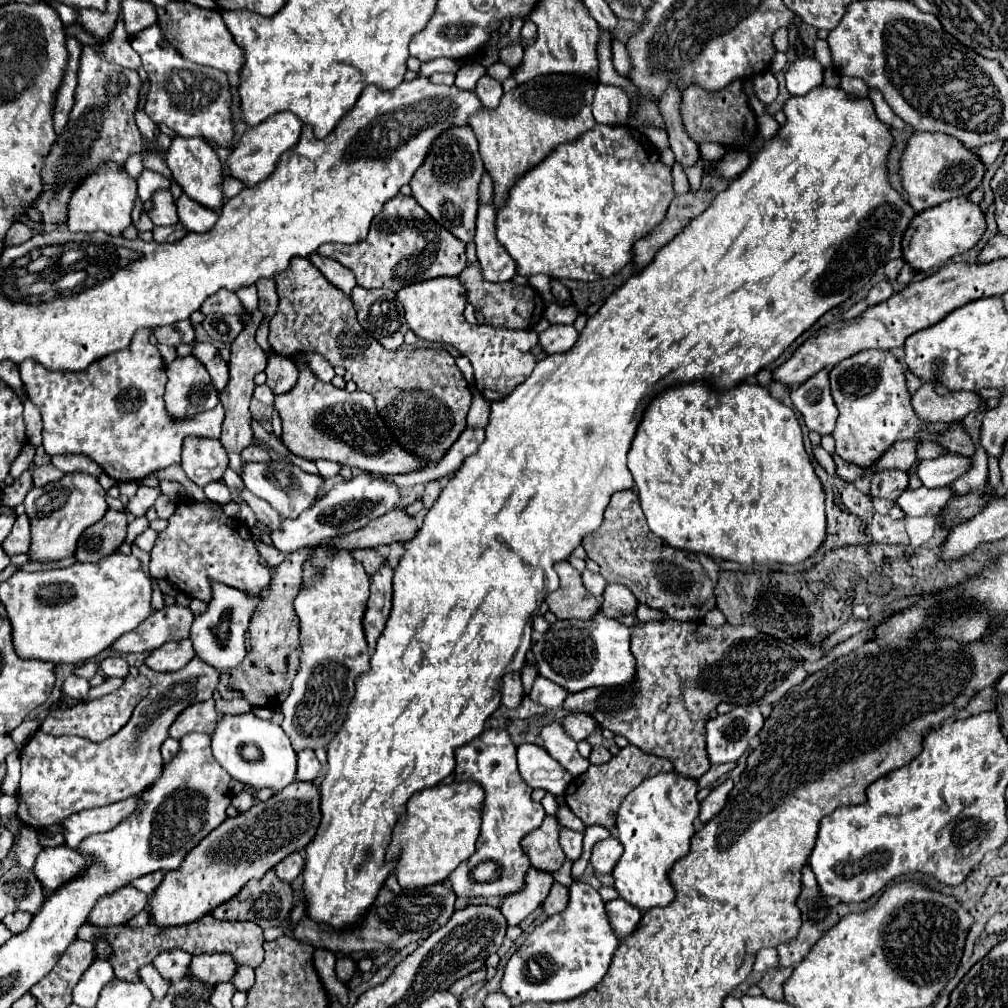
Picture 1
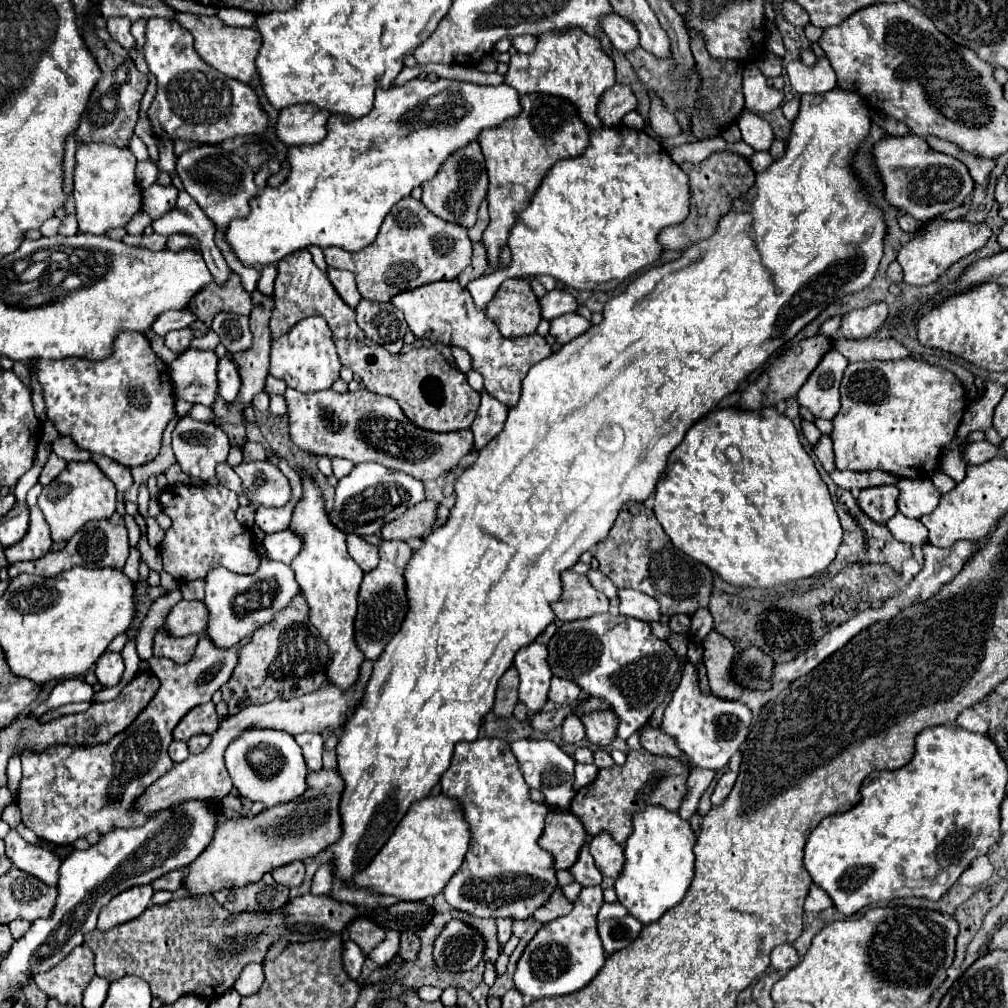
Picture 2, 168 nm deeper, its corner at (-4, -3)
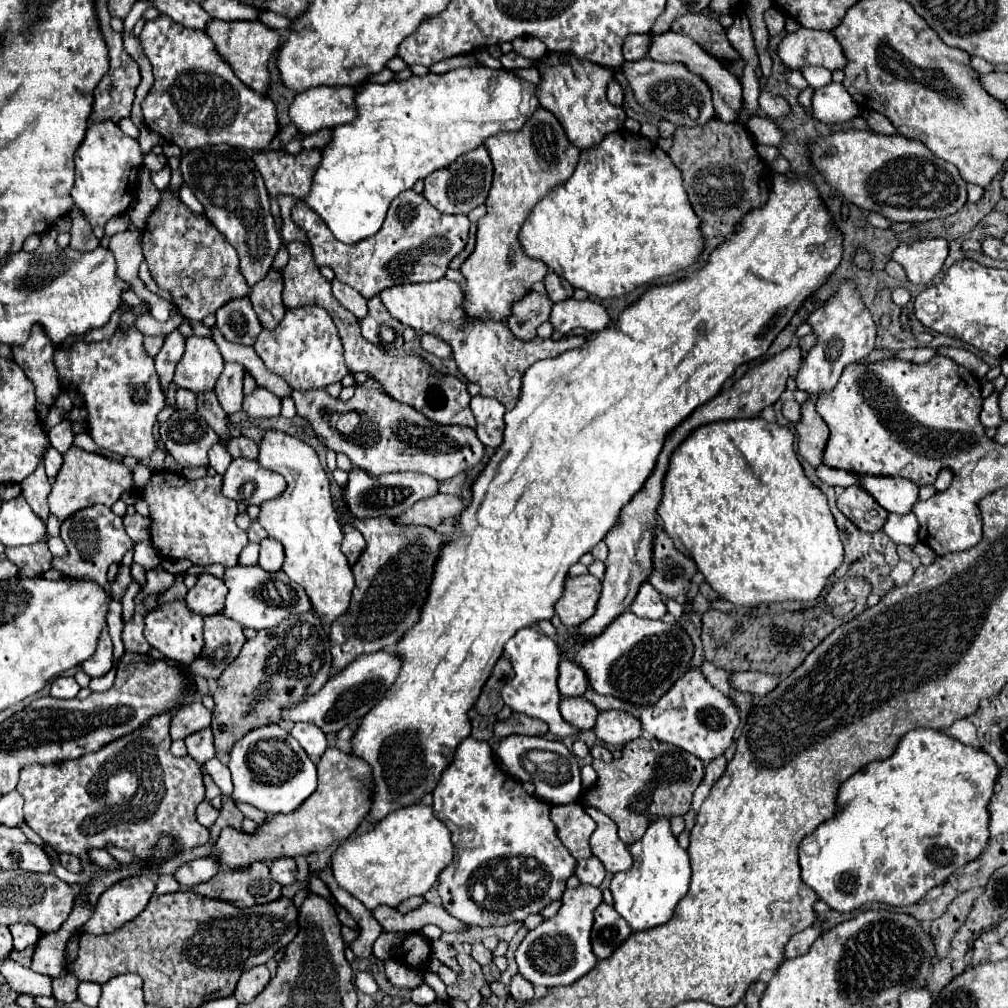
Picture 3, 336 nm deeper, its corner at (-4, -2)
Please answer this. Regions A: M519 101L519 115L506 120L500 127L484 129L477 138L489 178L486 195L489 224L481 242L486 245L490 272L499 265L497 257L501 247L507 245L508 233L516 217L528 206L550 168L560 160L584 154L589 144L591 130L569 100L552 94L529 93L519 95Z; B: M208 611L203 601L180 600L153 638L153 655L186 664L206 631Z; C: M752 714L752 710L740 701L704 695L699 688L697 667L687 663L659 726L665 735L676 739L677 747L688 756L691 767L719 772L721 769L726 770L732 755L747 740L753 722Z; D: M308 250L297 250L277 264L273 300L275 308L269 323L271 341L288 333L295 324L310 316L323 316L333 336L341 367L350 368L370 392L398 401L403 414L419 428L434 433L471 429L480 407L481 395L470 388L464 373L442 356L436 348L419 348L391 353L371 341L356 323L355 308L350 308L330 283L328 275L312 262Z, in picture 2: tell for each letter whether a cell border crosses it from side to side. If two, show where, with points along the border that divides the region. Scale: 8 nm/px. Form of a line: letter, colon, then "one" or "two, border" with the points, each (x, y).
A: one
B: two, border (160, 630), (163, 630), (172, 637), (188, 634), (195, 634), (198, 637)
C: one
D: one

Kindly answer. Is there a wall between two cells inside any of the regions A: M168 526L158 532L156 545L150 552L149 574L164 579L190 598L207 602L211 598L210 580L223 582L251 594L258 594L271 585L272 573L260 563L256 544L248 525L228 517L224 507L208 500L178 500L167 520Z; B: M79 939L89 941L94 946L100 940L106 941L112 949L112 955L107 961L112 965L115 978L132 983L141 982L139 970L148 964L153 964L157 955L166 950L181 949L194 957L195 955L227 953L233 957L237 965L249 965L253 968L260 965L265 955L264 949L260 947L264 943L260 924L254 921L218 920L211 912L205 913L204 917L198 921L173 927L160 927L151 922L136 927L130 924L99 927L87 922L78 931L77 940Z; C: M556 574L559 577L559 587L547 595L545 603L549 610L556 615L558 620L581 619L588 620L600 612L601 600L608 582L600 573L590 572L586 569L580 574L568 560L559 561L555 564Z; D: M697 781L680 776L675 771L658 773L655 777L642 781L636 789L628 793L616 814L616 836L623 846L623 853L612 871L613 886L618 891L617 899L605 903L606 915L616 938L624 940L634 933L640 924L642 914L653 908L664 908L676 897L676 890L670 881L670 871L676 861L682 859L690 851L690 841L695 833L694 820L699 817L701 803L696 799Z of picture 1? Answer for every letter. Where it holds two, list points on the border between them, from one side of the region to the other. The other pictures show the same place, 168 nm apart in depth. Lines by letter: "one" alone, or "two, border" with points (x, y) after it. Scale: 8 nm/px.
A: one
B: one
C: two, border (581, 574), (583, 586), (599, 599)
D: two, border (619, 897), (631, 904), (643, 912)

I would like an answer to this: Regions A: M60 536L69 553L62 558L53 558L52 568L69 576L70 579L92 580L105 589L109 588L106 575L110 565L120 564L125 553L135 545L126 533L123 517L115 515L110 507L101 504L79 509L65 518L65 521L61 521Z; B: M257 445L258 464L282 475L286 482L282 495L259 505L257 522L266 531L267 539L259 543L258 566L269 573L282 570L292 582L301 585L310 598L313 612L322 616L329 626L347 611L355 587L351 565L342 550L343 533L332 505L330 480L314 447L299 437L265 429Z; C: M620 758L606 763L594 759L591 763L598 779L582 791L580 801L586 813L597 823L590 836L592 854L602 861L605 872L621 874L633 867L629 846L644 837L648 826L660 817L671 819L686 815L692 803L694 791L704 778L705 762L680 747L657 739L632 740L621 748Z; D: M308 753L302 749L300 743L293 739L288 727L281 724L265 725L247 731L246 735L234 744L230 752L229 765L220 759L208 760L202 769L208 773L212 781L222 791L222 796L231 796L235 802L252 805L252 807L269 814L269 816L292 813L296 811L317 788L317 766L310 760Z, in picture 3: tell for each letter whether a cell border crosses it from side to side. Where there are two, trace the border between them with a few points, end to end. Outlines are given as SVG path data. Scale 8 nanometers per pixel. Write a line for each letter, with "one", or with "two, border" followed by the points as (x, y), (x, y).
A: one
B: two, border (267, 538), (275, 538), (283, 548), (281, 569)
C: two, border (585, 806), (594, 806), (607, 814), (616, 825), (617, 835), (629, 845)
D: two, border (229, 765), (232, 783), (231, 795)

